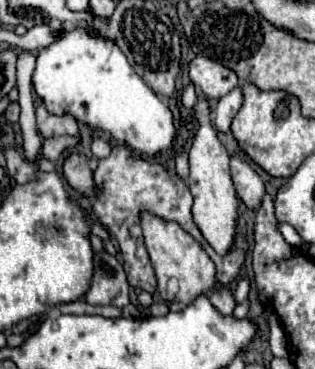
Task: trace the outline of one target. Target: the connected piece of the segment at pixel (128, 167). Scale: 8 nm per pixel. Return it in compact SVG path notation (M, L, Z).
M116 146L116 148L112 148L112 154L108 158L98 160L98 166L94 170L94 186L96 186L96 200L92 204L92 214L116 238L122 260L124 260L124 266L126 266L128 282L132 286L140 286L142 290L146 290L150 294L154 294L157 287L154 269L148 252L146 252L144 236L142 236L140 212L144 212L144 210L152 216L158 216L158 218L166 220L166 222L180 224L206 250L208 256L214 260L214 264L218 268L218 284L220 286L234 286L234 282L238 280L240 268L244 264L244 252L248 248L240 225L236 230L238 238L236 238L236 246L234 246L232 254L218 256L212 246L208 242L204 242L198 226L192 220L192 212L190 212L192 194L186 194L184 182L178 176L170 176L162 164L148 162L146 158L142 158L140 154L136 154L128 146Z

